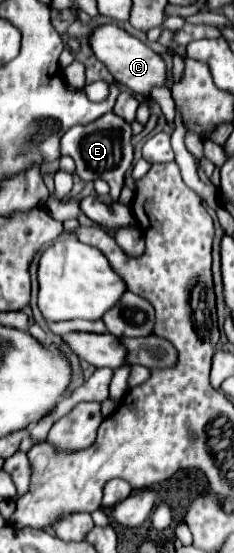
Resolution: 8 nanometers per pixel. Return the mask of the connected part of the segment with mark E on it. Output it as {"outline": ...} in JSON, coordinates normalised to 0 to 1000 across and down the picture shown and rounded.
{"outline":[[[453,204],[436,215],[393,219],[385,226],[333,226],[291,241],[274,241],[256,255],[256,277],[316,288],[325,313],[359,331],[402,324],[444,324],[470,335],[479,360],[496,363],[530,331],[530,316],[564,298],[573,269],[556,262],[556,248],[564,248],[556,226],[496,204]]]}

